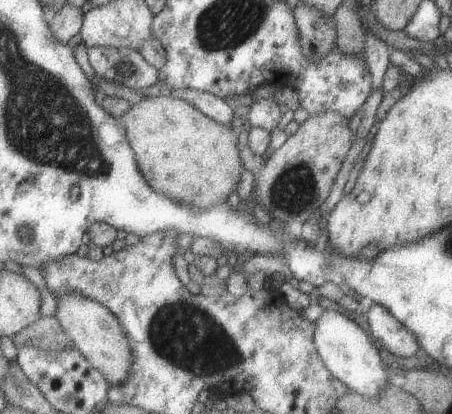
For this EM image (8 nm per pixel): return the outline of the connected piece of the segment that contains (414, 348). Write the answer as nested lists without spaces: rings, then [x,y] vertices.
[[[373,303],[366,312],[369,332],[373,340],[381,344],[392,355],[403,358],[420,354],[420,346],[415,336],[397,322],[381,304]]]

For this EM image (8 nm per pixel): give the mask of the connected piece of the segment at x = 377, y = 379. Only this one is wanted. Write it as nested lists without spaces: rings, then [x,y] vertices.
[[[324,310],[321,316],[314,321],[313,344],[325,368],[333,379],[342,382],[349,391],[373,398],[380,396],[381,390],[389,384],[394,368],[384,368],[373,341],[353,320],[337,311]]]

